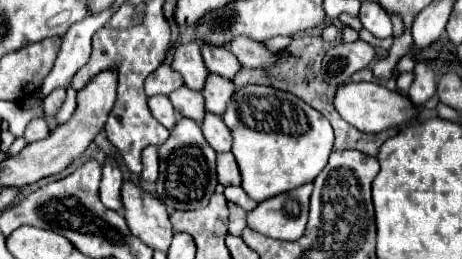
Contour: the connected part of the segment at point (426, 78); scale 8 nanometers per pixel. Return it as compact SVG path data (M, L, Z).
M418 62L414 68L414 82L408 90L408 96L416 106L422 106L434 94L436 94L436 76L430 66L426 66L424 62Z

